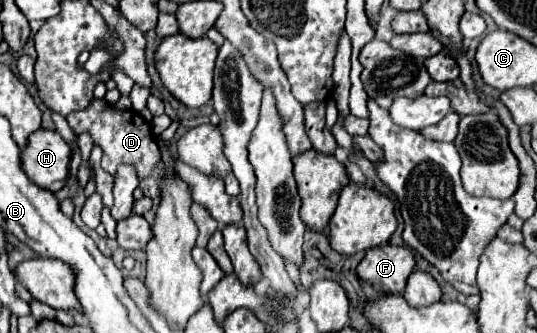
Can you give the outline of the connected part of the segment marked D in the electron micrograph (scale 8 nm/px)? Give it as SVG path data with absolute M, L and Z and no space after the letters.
M92 98L84 110L68 114L66 120L68 120L70 128L74 130L74 134L84 134L84 132L90 134L94 146L102 148L102 154L104 154L102 168L112 176L116 176L118 166L128 164L136 170L136 176L140 180L144 180L152 174L156 164L162 160L162 154L158 150L158 144L156 144L150 124L140 114L136 114L132 110L118 110L118 108L112 108L106 100Z

